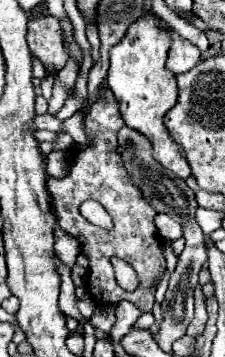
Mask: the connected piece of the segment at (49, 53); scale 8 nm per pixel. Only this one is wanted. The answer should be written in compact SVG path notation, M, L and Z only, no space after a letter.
M38 16L28 20L28 46L46 72L58 72L68 62L68 54L60 40L60 22L54 16Z

